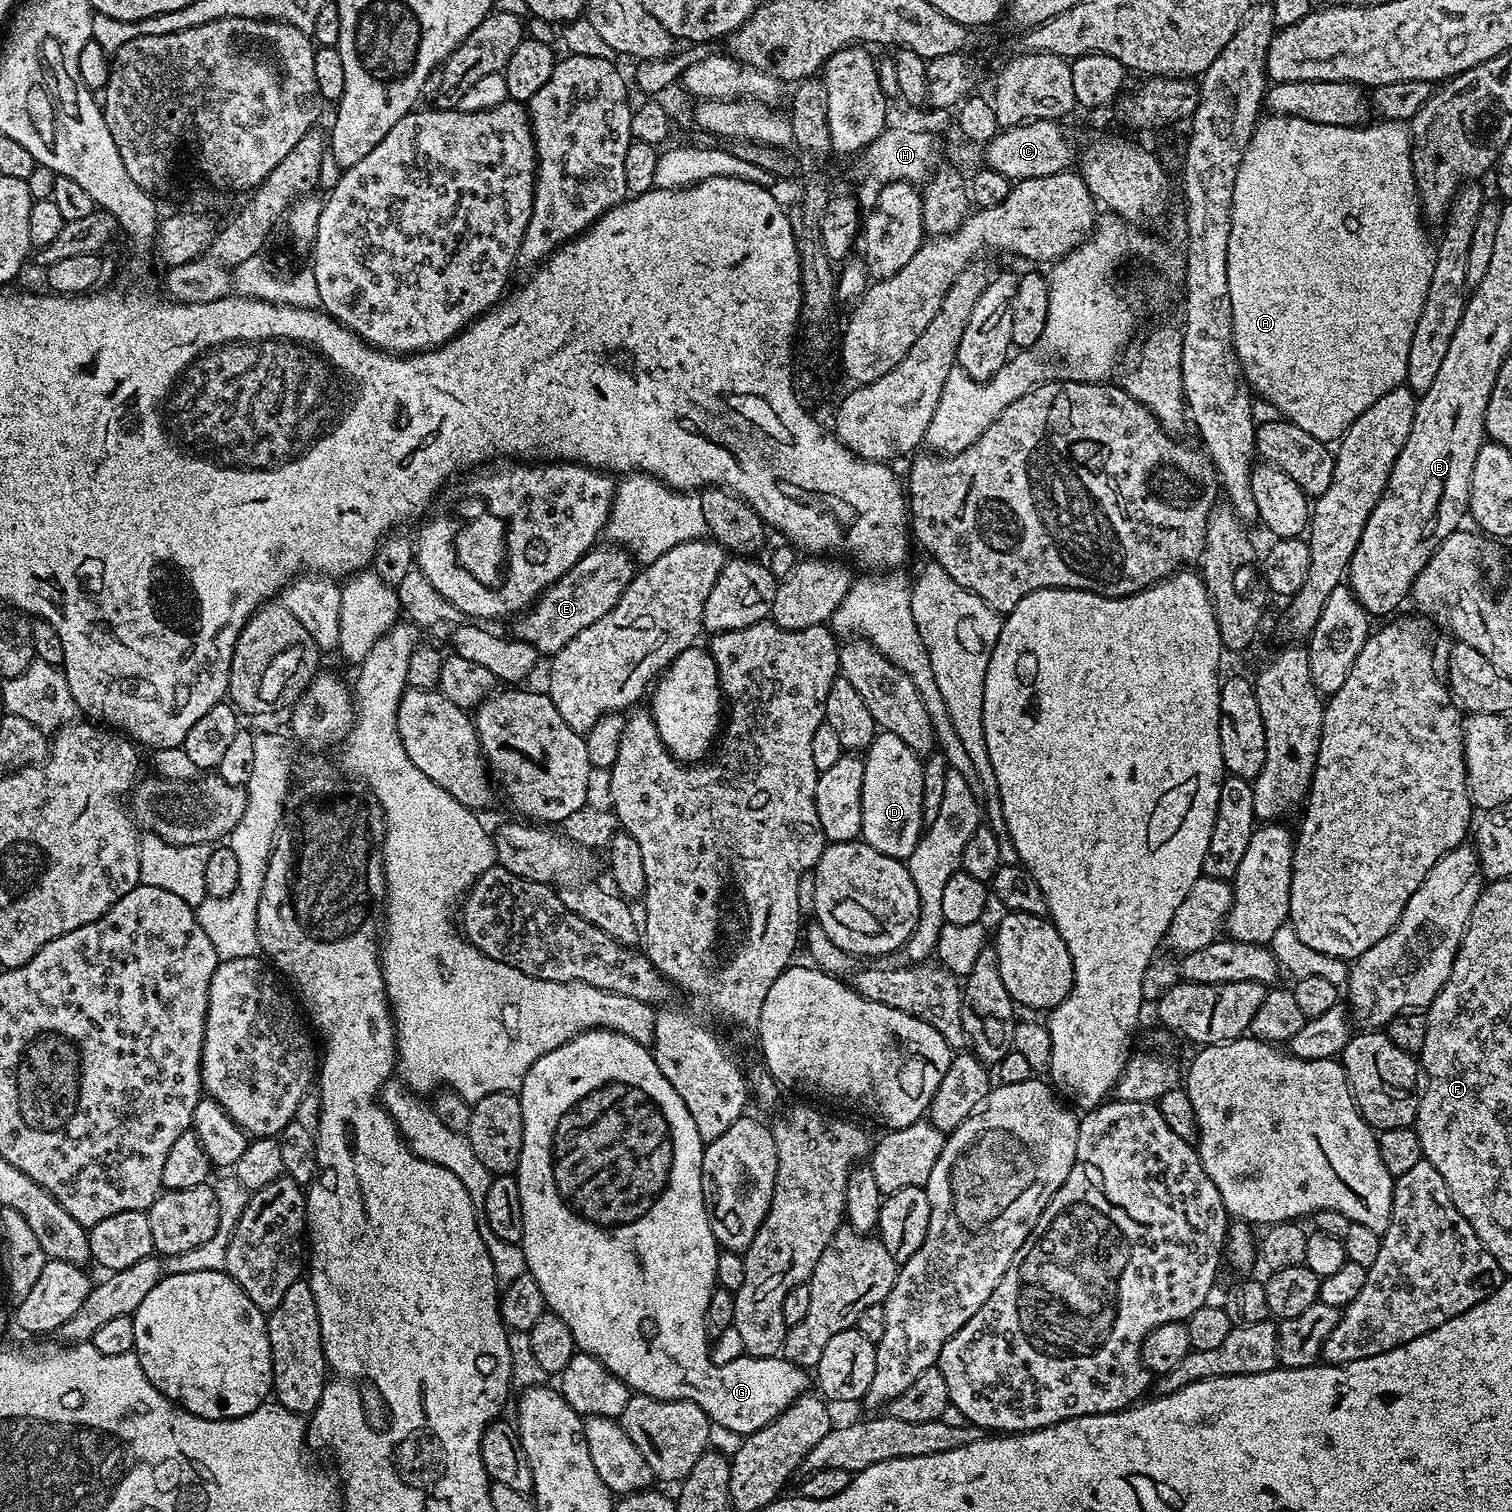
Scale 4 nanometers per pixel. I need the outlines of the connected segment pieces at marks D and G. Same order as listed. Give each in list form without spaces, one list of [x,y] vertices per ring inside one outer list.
[[[881,731],[867,748],[863,762],[860,836],[864,843],[874,846],[874,850],[895,860],[907,861],[908,856],[914,854],[914,846],[918,846],[926,827],[922,798],[924,766],[921,757],[910,746],[906,746],[902,738]]]
[[[701,1342],[700,1364],[708,1364],[708,1372],[700,1378],[700,1388],[692,1388],[689,1401],[702,1406],[709,1421],[717,1429],[725,1428],[728,1432],[737,1432],[737,1437],[740,1438],[774,1422],[778,1414],[786,1411],[810,1388],[810,1376],[805,1369],[775,1356],[759,1360],[756,1356],[745,1354],[734,1362],[716,1364],[712,1361],[709,1342]]]

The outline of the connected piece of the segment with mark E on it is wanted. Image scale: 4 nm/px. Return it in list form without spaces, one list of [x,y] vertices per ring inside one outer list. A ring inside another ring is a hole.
[[[593,547],[577,564],[570,566],[562,578],[555,580],[531,606],[511,621],[510,632],[515,639],[534,646],[537,653],[555,654],[570,642],[570,638],[582,634],[586,626],[594,626],[602,614],[614,610],[634,575],[634,560],[623,547],[600,547]]]

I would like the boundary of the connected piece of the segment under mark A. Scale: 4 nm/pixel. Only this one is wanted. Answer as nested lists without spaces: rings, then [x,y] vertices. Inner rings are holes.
[[[1265,115],[1257,123],[1246,154],[1238,166],[1238,178],[1234,178],[1228,281],[1230,303],[1233,306],[1233,344],[1237,358],[1240,359],[1251,391],[1259,399],[1261,396],[1266,403],[1273,404],[1283,419],[1294,422],[1294,426],[1302,426],[1306,434],[1314,434],[1314,438],[1325,442],[1339,441],[1344,431],[1363,412],[1370,410],[1370,406],[1374,406],[1374,402],[1378,402],[1382,394],[1405,383],[1410,338],[1414,338],[1414,326],[1418,326],[1418,314],[1422,314],[1422,302],[1426,302],[1426,290],[1430,290],[1434,248],[1430,240],[1428,244],[1428,236],[1424,233],[1420,199],[1416,193],[1412,169],[1412,137],[1403,123],[1386,119],[1376,123],[1380,124],[1343,128],[1293,116]]]

